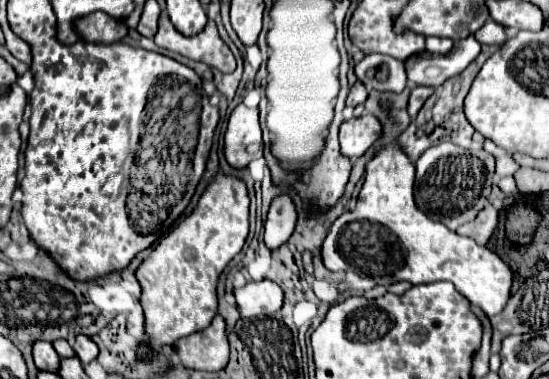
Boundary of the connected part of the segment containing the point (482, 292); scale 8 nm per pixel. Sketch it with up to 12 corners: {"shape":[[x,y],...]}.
{"shape":[[395,146],[367,164],[323,264],[377,284],[453,282],[489,318],[509,266],[413,198]]}

